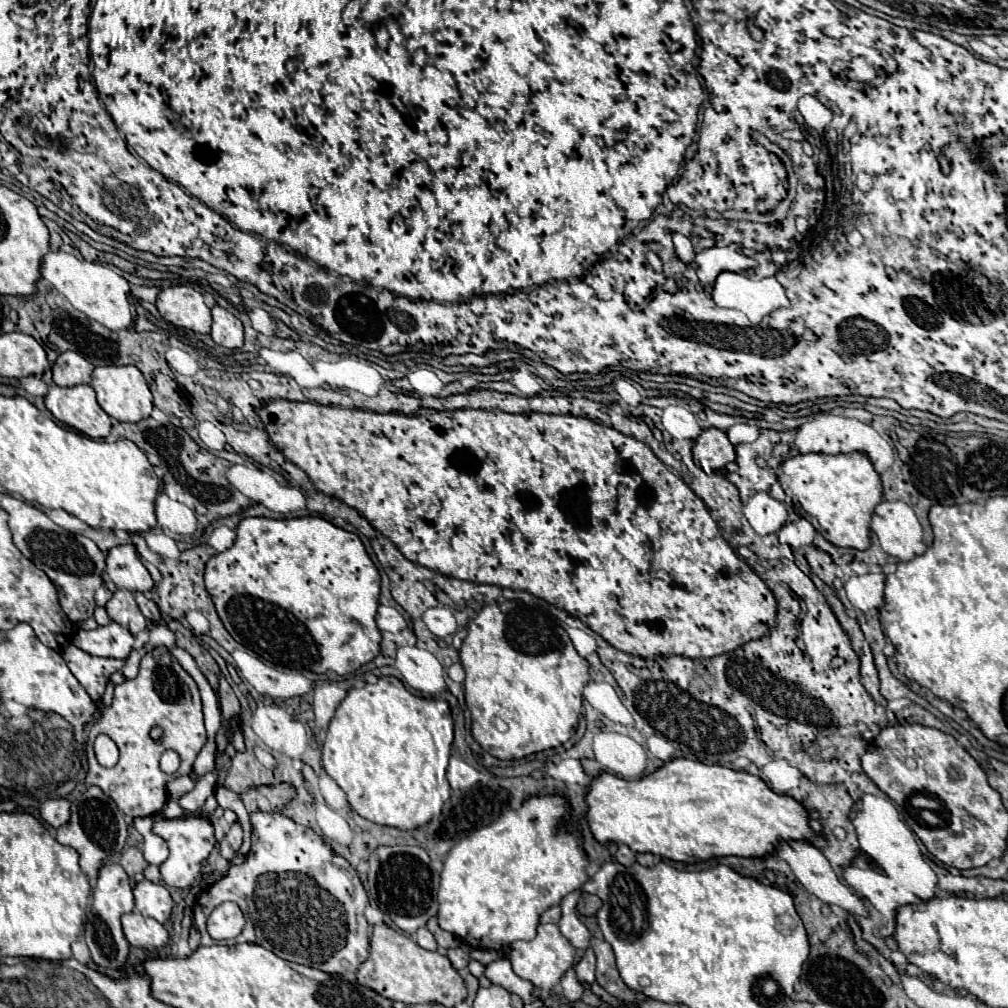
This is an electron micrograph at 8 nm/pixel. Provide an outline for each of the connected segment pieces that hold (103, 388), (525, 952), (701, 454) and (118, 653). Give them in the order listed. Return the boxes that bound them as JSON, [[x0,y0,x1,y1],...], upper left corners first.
[[91,365,153,423],[507,923,575,991],[693,427,735,475],[73,621,135,659]]

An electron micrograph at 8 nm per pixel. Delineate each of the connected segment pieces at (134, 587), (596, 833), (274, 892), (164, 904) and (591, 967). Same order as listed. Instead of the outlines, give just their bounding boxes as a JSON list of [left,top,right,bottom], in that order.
[[107,545,153,591],[587,759,817,863],[193,783,371,975],[133,879,173,923],[577,949,595,985]]

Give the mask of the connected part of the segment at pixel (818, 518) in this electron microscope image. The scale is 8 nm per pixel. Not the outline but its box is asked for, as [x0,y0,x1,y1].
[779,453,883,549]

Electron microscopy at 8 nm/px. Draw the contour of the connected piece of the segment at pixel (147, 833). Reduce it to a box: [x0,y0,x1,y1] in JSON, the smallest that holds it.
[133,817,169,865]

